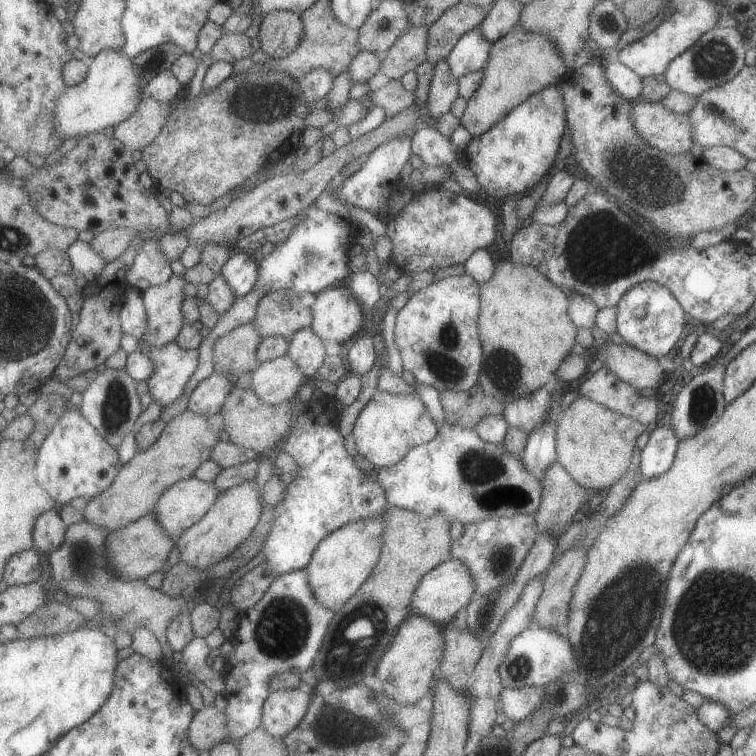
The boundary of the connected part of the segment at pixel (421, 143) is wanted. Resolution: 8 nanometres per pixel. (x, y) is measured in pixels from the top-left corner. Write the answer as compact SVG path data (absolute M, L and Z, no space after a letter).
M424 126L413 139L413 150L425 161L425 165L452 164L458 156L459 152L452 148L451 140L445 137L438 128Z

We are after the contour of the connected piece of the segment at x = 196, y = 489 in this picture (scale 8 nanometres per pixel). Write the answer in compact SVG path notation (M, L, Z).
M196 477L180 481L160 498L156 516L168 534L179 541L182 534L204 520L221 494L224 490L214 482L204 482Z

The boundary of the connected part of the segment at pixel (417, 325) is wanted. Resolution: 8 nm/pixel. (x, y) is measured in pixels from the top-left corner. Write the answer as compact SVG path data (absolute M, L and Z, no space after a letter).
M467 272L436 281L418 291L399 311L396 321L396 342L404 368L412 371L417 381L442 393L474 388L484 360L479 314L479 282Z

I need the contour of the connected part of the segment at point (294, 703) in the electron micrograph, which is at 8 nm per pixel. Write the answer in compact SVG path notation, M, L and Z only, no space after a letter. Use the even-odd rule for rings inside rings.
M300 688L271 693L264 715L268 732L282 740L288 738L311 713L312 699Z

